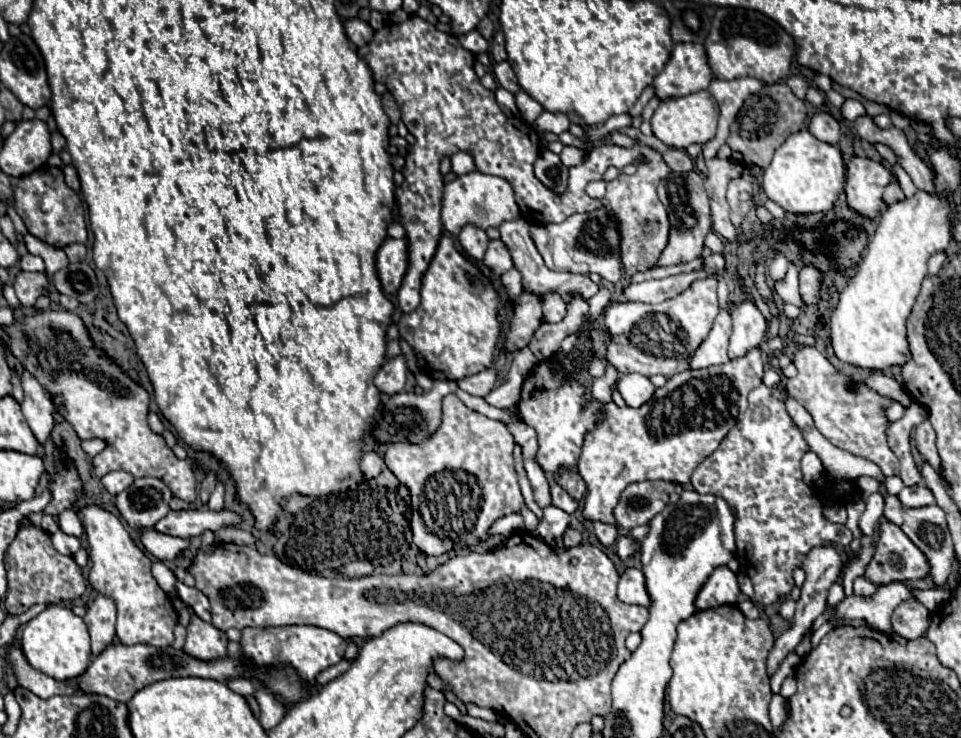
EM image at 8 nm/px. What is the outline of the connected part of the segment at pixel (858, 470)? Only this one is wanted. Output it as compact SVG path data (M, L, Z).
M786 398L786 410L788 410L790 418L796 422L796 426L802 430L810 450L814 450L818 454L818 458L822 460L822 464L826 466L824 470L828 472L828 476L832 480L840 480L840 478L852 480L852 478L858 478L858 476L872 476L872 478L882 482L880 492L884 494L884 476L882 476L882 472L876 464L832 446L814 426L810 412L802 404L798 404L794 398Z

